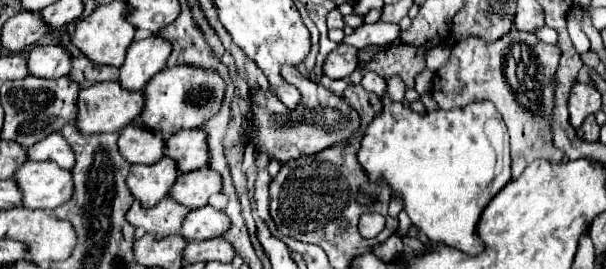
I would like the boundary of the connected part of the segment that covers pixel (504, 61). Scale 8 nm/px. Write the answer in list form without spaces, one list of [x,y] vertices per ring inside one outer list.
[[[512,28],[506,36],[498,40],[470,36],[454,44],[448,62],[436,70],[432,82],[432,98],[444,110],[460,108],[480,98],[492,100],[510,132],[512,180],[516,180],[520,172],[528,166],[528,162],[534,162],[536,158],[544,158],[550,164],[560,164],[564,158],[560,150],[552,146],[552,136],[548,128],[554,102],[552,74],[556,72],[558,60],[558,46],[546,44],[534,34],[520,32],[516,28]]]

